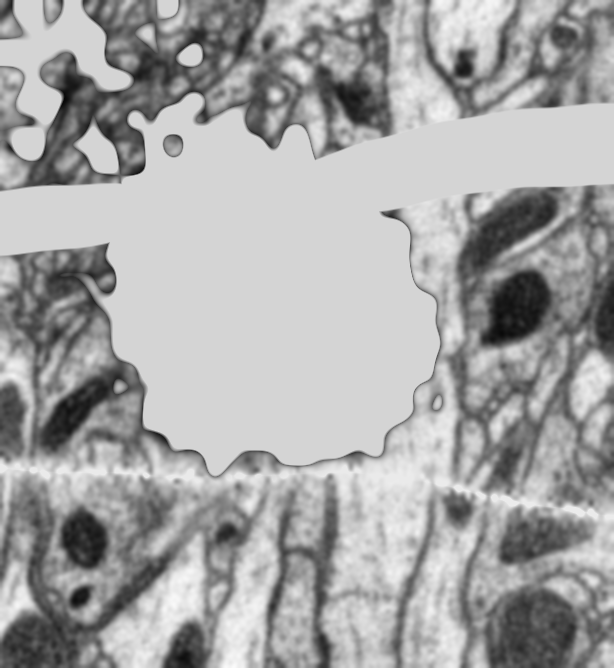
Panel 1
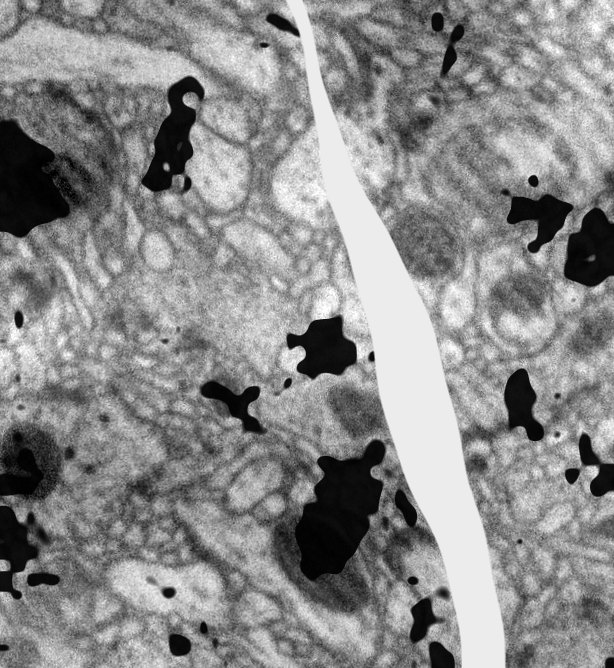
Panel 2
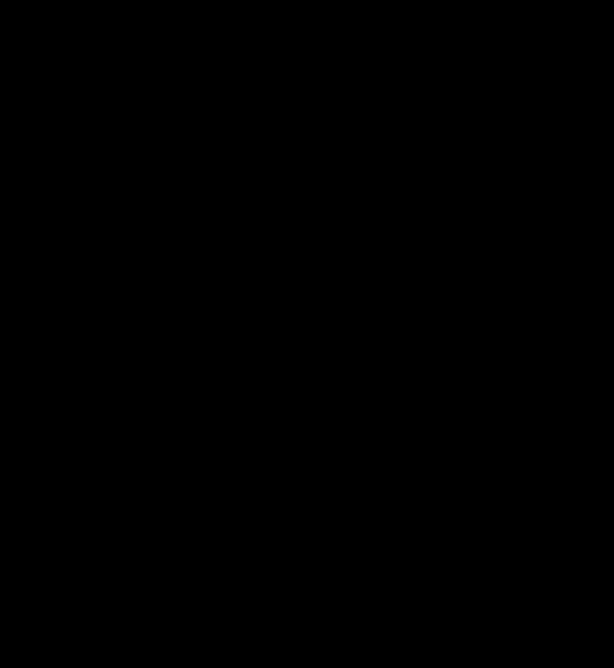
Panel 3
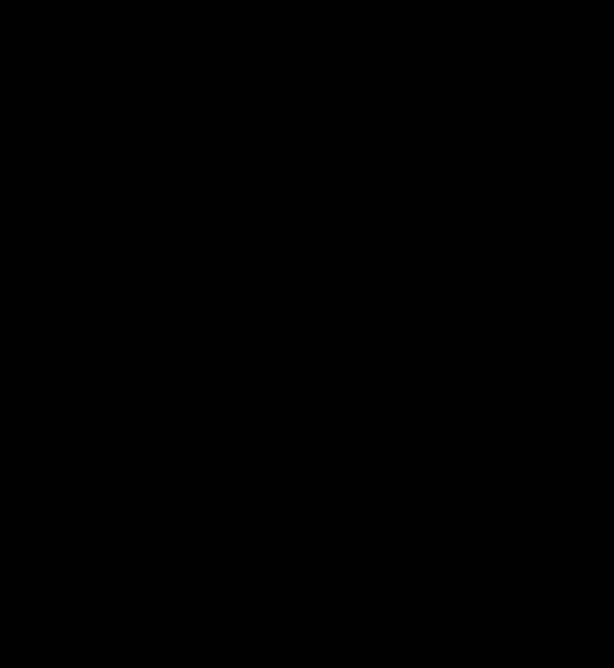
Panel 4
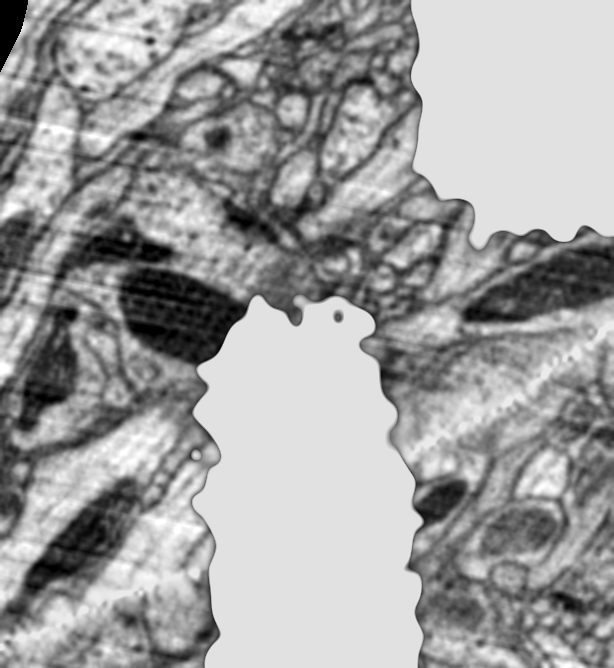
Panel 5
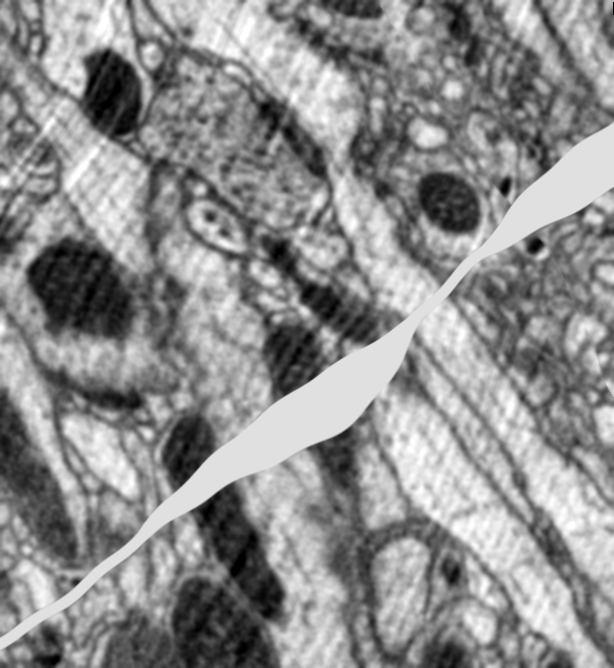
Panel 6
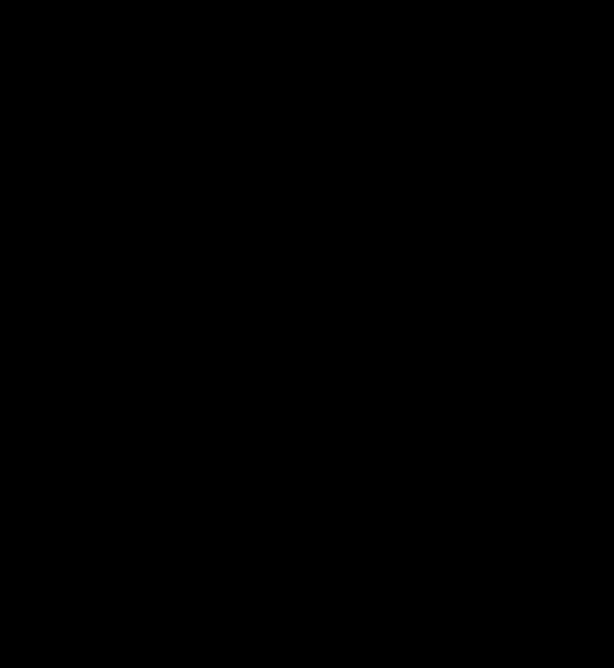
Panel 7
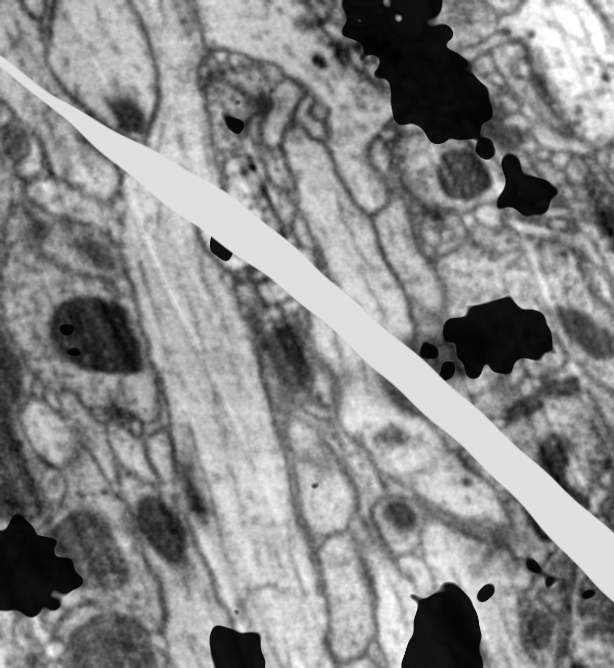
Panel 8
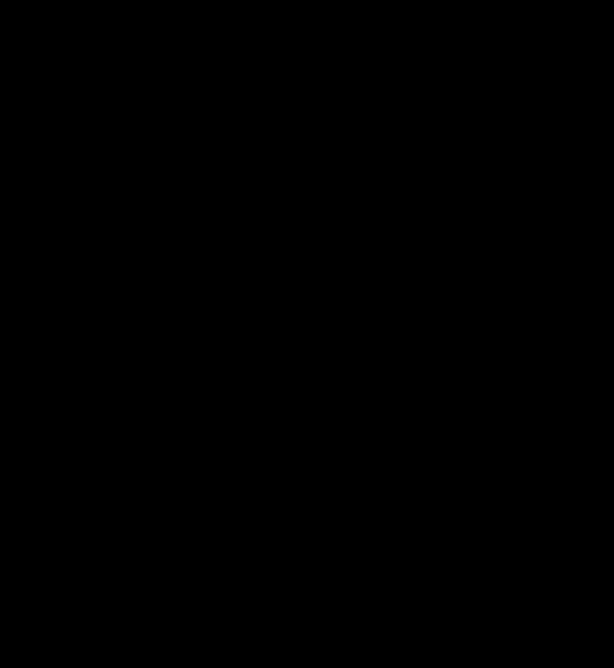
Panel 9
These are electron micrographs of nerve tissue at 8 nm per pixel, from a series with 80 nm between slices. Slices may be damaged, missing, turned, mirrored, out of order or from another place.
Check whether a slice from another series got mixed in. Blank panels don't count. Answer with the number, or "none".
2

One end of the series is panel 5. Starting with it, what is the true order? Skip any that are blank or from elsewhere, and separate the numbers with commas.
5, 1, 8, 6

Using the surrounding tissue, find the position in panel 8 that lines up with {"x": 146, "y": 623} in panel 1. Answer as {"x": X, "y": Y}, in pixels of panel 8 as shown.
{"x": 486, "y": 572}

